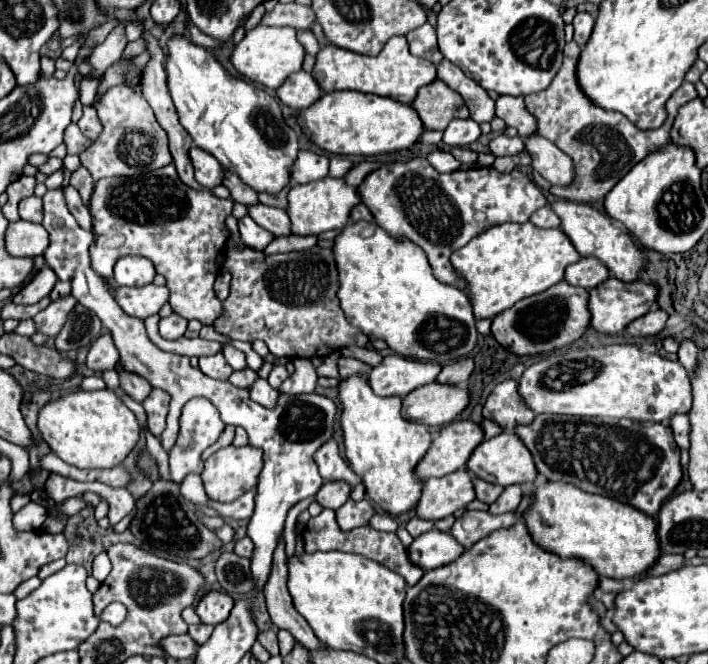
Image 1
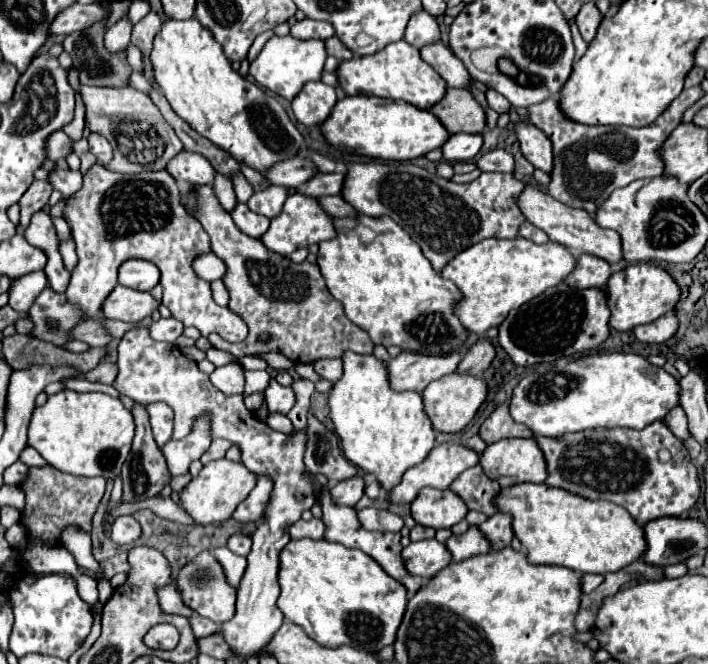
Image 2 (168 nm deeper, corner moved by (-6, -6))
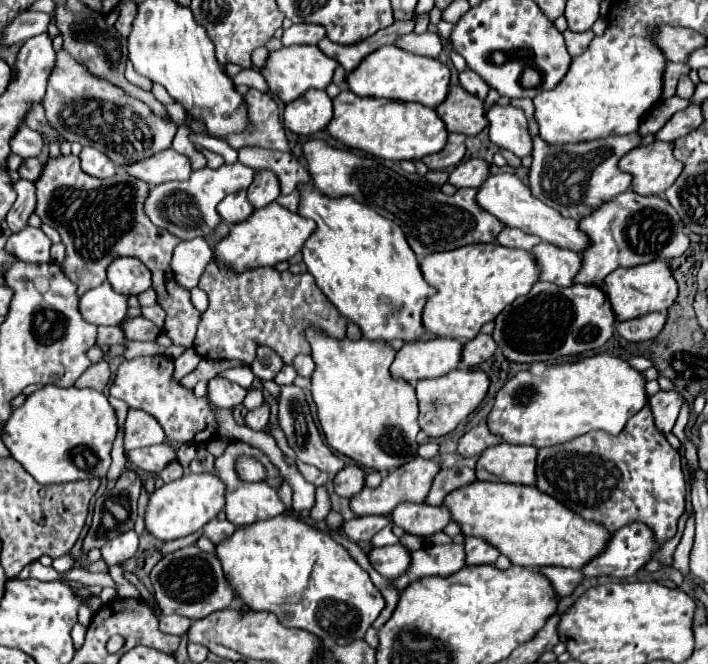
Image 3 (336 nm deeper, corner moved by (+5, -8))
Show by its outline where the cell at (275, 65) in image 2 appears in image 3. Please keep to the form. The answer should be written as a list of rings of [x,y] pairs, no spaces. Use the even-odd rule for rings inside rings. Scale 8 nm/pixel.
[[[305,44],[305,46],[289,46],[289,48],[281,48],[277,52],[271,52],[267,64],[263,66],[261,74],[265,76],[267,84],[269,84],[269,92],[279,96],[285,104],[297,100],[301,94],[305,94],[307,90],[325,90],[331,80],[333,80],[333,72],[339,66],[337,60],[325,56],[317,46]]]

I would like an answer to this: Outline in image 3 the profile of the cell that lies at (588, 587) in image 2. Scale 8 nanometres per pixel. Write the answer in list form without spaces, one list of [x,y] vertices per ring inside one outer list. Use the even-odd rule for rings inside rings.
[[[549,566],[549,568],[539,568],[539,572],[551,582],[557,598],[571,594],[575,590],[575,586],[583,580],[583,574],[579,574],[579,570],[569,570],[569,568]]]

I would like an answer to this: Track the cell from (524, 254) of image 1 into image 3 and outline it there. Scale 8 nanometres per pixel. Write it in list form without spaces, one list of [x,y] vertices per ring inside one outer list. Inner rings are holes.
[[[469,244],[469,246],[457,248],[457,250],[449,250],[449,252],[431,252],[429,256],[425,256],[421,260],[421,272],[423,272],[423,278],[427,280],[427,284],[437,290],[427,300],[427,304],[421,312],[425,330],[435,336],[449,336],[449,338],[457,338],[461,342],[475,338],[485,322],[495,320],[497,314],[505,306],[509,306],[515,298],[529,292],[531,286],[539,278],[539,268],[537,268],[531,252],[503,248],[499,244]]]

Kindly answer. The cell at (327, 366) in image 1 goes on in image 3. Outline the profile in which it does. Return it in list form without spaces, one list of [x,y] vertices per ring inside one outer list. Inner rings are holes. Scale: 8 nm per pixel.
[[[283,366],[283,370],[273,378],[273,382],[279,384],[279,386],[283,386],[283,384],[293,384],[295,376],[297,376],[297,372],[295,372],[293,366]]]

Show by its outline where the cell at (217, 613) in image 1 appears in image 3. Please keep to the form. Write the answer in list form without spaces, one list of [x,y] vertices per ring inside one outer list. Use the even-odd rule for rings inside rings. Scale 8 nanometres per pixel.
[[[195,544],[163,556],[151,570],[151,584],[161,612],[179,614],[191,620],[199,620],[209,616],[211,612],[229,608],[235,598],[229,582],[223,576],[219,558],[209,552],[201,552],[201,548],[197,548]]]

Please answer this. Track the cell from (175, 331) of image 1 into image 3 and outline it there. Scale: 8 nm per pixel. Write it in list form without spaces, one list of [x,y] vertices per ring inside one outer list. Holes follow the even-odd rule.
[[[135,316],[135,318],[127,318],[121,322],[121,330],[125,334],[127,340],[155,340],[157,334],[159,334],[159,328],[143,318],[143,316]]]

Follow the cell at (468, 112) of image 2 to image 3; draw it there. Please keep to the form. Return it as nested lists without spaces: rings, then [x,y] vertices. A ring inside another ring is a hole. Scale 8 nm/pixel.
[[[461,86],[449,88],[445,102],[437,106],[437,114],[441,116],[449,132],[475,136],[487,126],[483,100],[465,92]]]

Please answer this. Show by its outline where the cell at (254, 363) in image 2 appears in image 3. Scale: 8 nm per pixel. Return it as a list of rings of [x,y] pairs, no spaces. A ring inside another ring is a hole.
[[[229,368],[229,370],[219,372],[217,376],[229,380],[229,382],[235,382],[235,384],[239,384],[243,388],[249,388],[253,384],[253,380],[255,380],[255,376],[253,376],[253,372],[249,368]]]

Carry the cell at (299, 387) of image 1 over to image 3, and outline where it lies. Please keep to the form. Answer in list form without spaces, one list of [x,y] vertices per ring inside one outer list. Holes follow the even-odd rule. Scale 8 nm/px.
[[[265,402],[265,406],[247,412],[247,416],[245,416],[245,426],[251,428],[251,430],[261,432],[261,430],[267,426],[267,420],[269,420],[269,404]]]

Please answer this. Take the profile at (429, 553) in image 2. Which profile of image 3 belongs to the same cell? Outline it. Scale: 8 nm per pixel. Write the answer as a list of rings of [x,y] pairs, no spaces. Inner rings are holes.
[[[393,544],[383,548],[371,548],[367,552],[367,558],[381,576],[385,576],[387,580],[393,580],[393,578],[399,578],[409,568],[411,552],[401,544]]]

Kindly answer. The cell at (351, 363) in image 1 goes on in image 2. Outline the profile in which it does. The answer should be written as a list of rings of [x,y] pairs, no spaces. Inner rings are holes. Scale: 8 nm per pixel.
[[[322,358],[318,362],[314,362],[314,370],[330,380],[330,382],[338,382],[340,376],[342,376],[342,360],[328,360],[328,358]]]

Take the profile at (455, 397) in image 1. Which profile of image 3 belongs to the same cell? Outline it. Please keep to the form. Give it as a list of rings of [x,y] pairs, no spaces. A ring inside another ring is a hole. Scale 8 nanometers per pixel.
[[[451,370],[449,374],[437,376],[437,378],[425,378],[419,380],[417,390],[417,402],[419,402],[419,426],[429,438],[441,438],[449,434],[461,420],[465,420],[477,406],[483,402],[487,388],[489,388],[489,376],[483,370]]]

